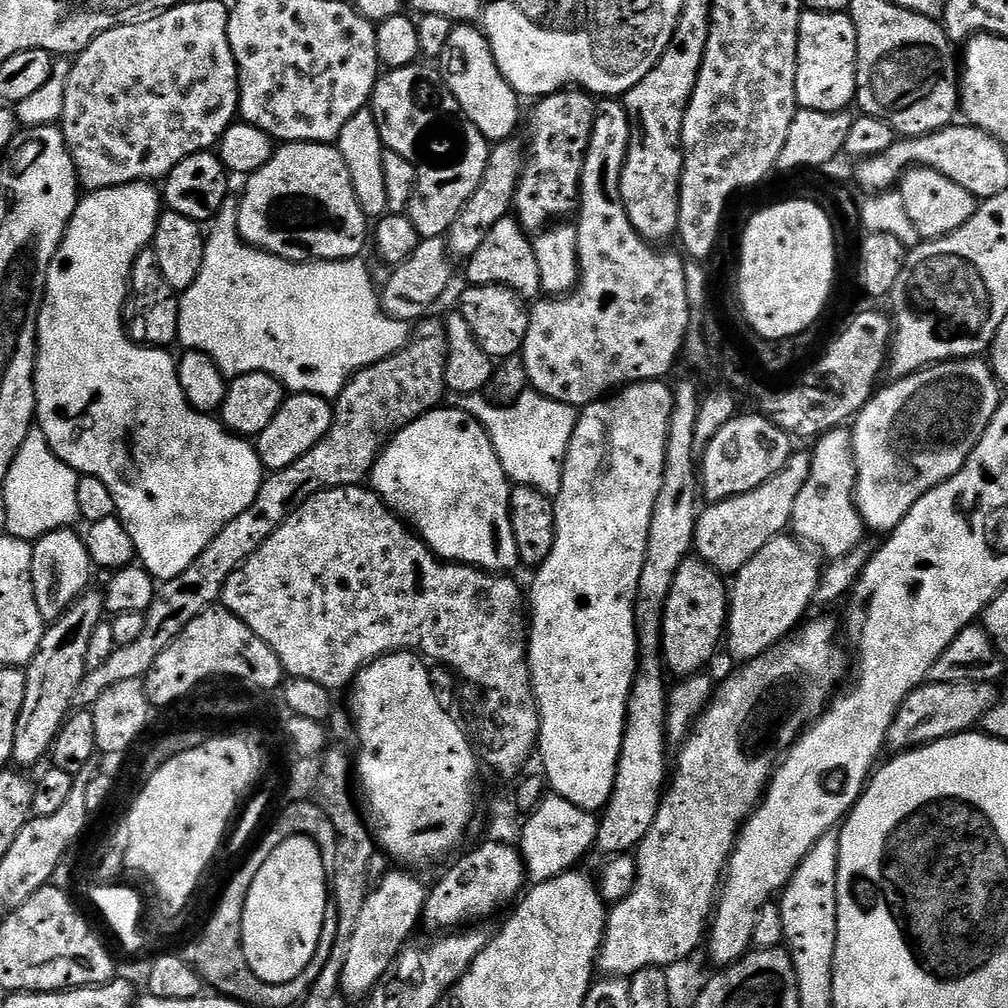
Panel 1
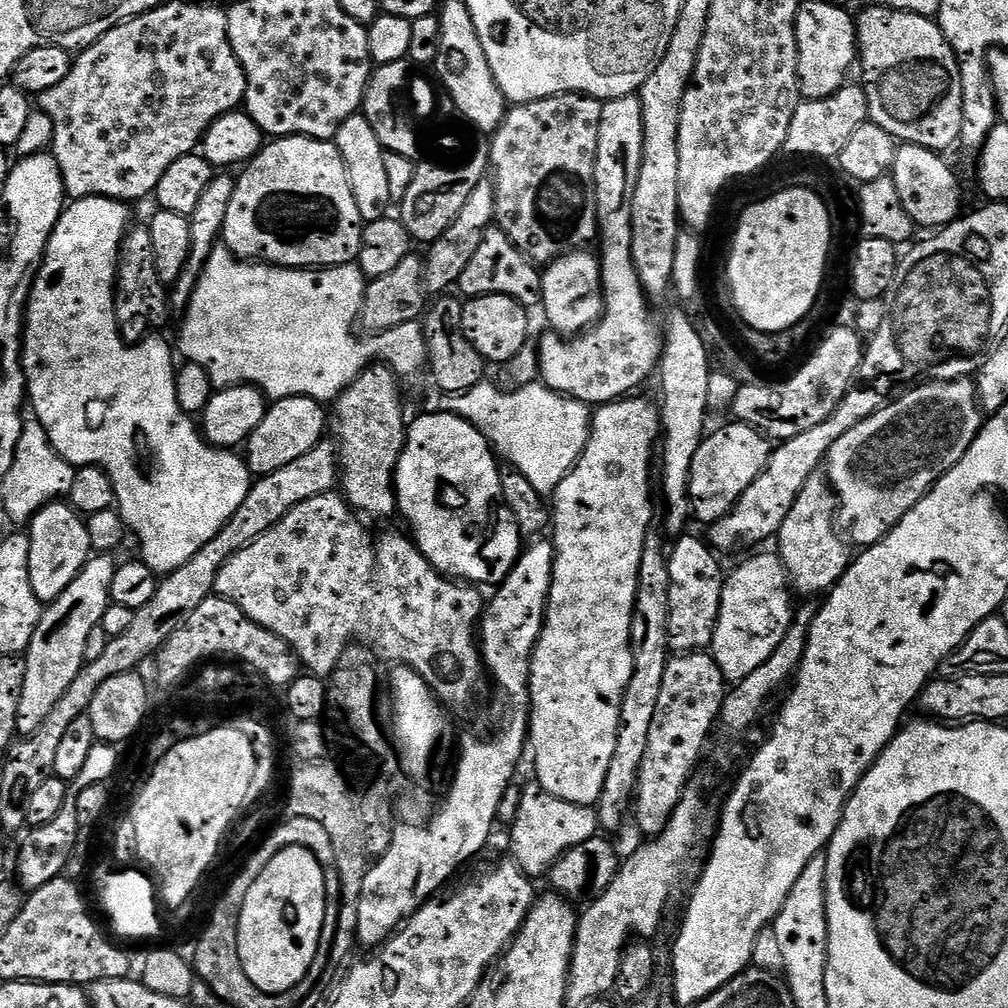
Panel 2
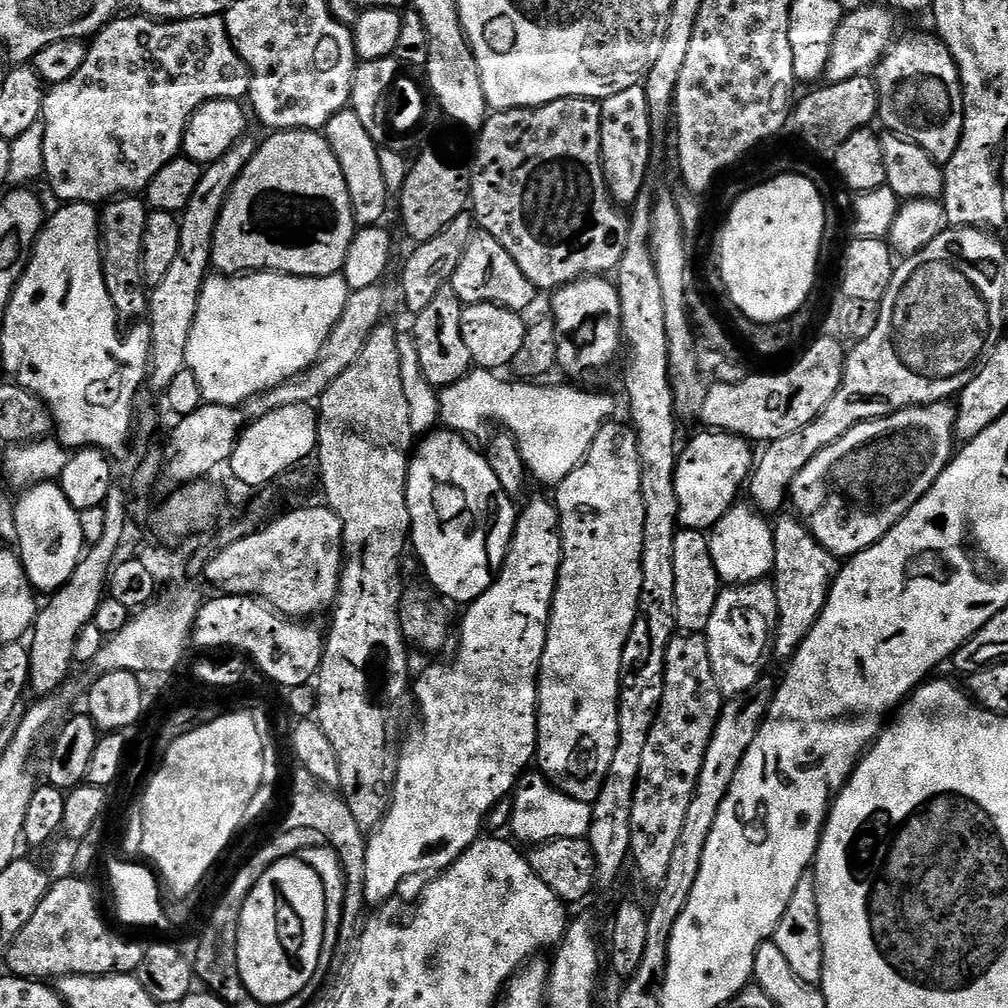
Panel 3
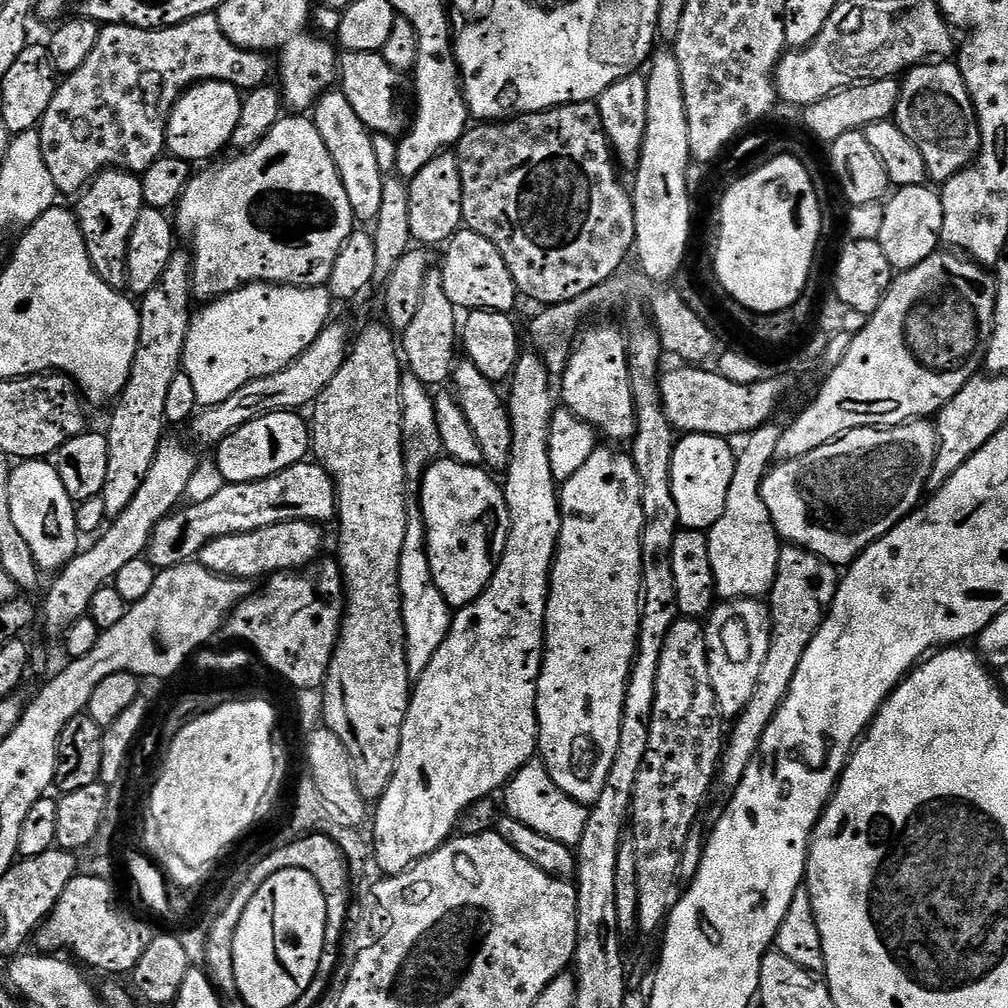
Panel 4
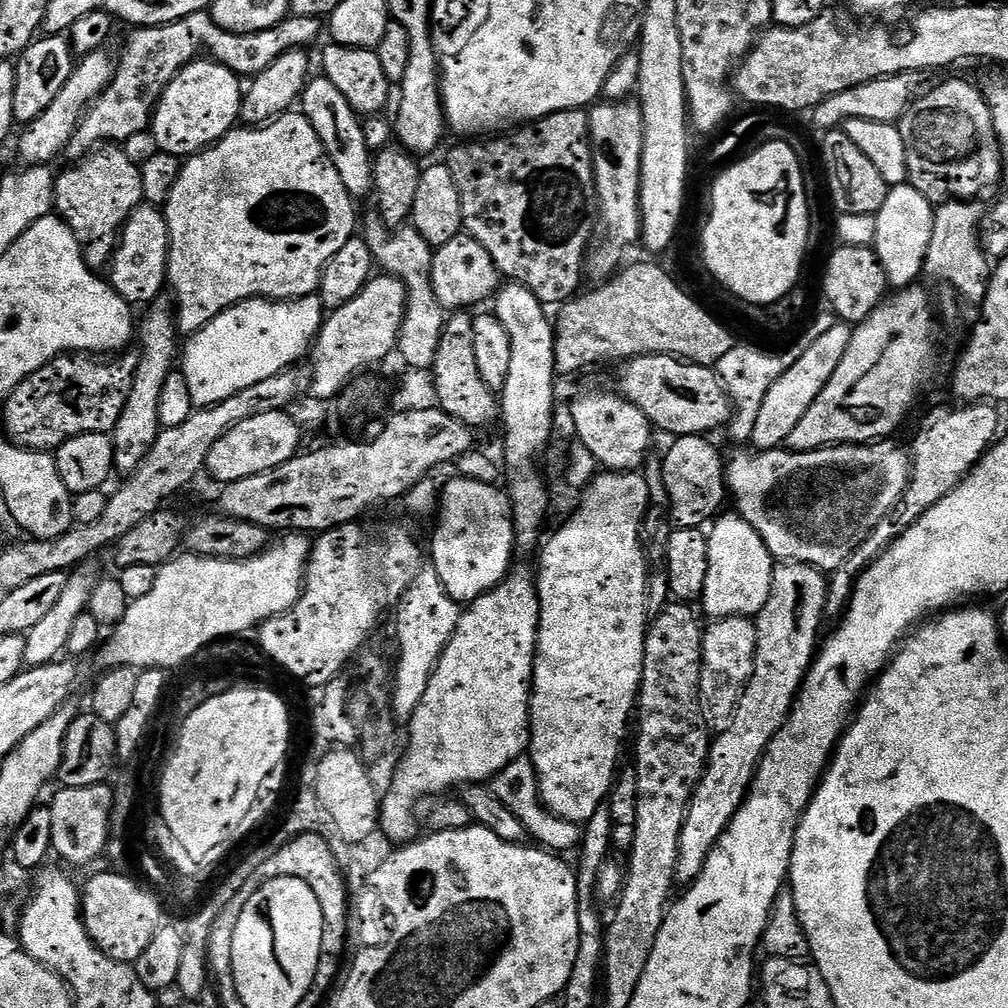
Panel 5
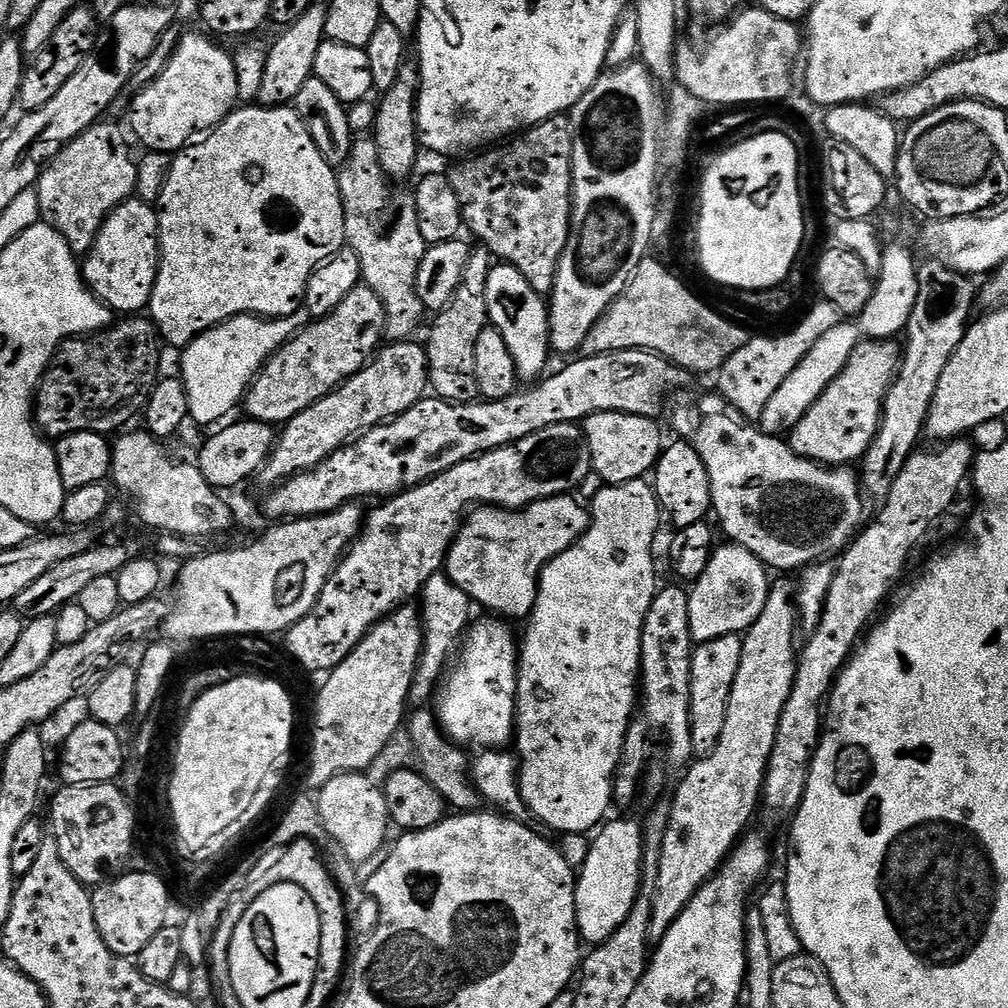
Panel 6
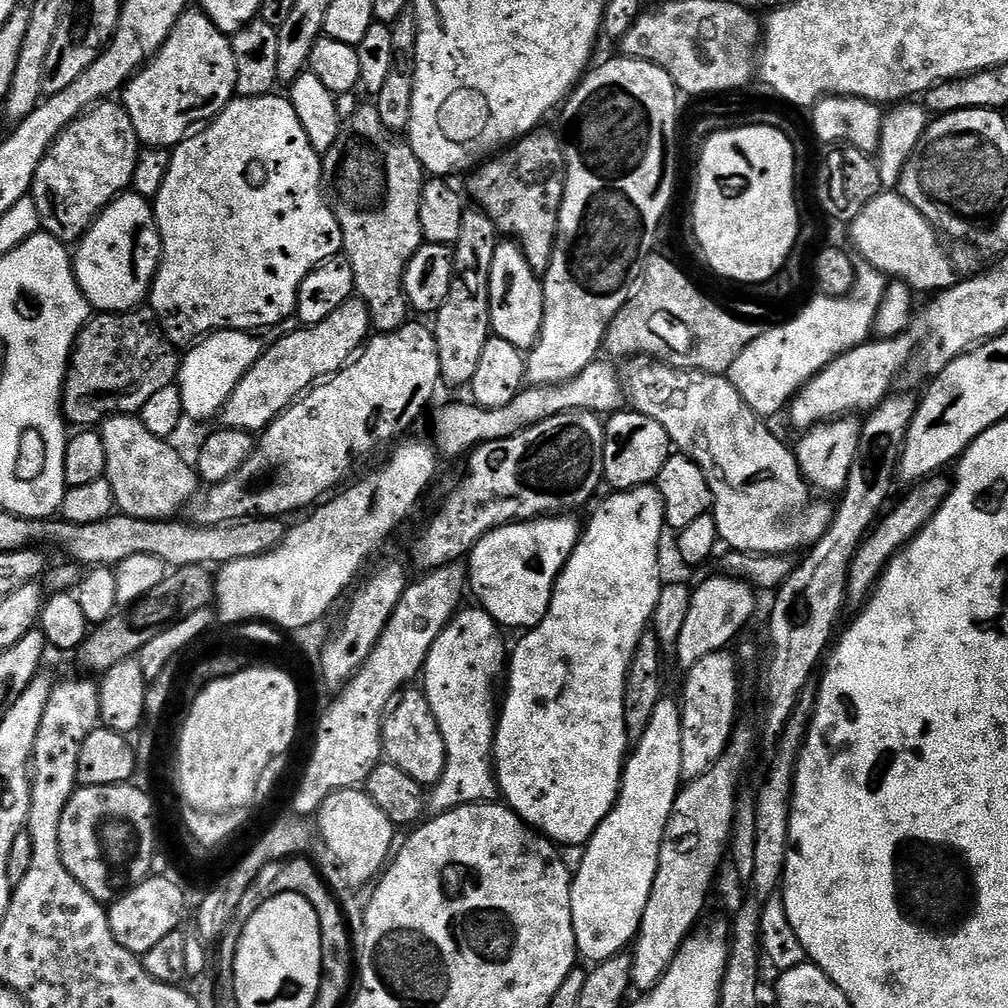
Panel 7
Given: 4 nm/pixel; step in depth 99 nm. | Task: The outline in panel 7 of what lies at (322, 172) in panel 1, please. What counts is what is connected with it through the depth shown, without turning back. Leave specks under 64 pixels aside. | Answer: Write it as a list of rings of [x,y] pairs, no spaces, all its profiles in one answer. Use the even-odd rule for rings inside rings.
[[[276,95],[233,98],[211,123],[193,131],[171,149],[172,161],[166,170],[166,182],[162,182],[162,190],[158,190],[154,198],[156,225],[160,231],[160,269],[152,279],[147,299],[147,303],[152,304],[151,315],[169,345],[188,346],[197,338],[203,338],[213,332],[231,330],[255,333],[260,330],[256,328],[272,328],[275,324],[282,323],[287,316],[291,317],[295,313],[296,295],[306,274],[310,274],[331,256],[341,255],[344,246],[342,230],[324,199],[324,190],[320,186],[321,153],[316,152],[314,146],[310,146],[310,138],[306,138],[306,130],[302,130],[302,122],[298,122],[298,114],[294,114],[291,99],[287,95]]]

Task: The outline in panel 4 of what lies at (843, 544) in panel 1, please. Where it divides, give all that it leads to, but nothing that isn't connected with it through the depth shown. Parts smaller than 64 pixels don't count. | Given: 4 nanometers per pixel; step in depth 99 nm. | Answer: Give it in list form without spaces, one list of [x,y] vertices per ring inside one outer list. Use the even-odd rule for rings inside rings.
[[[781,547],[778,570],[770,593],[772,614],[770,654],[766,654],[766,662],[762,662],[762,674],[758,674],[758,686],[754,686],[754,695],[750,698],[750,702],[746,702],[746,710],[735,717],[733,724],[736,725],[733,728],[731,725],[726,736],[718,769],[718,784],[725,790],[736,788],[738,782],[742,780],[742,774],[746,772],[750,758],[755,755],[766,726],[770,726],[778,706],[782,706],[790,690],[790,682],[794,682],[794,670],[798,670],[798,662],[802,662],[806,646],[810,646],[828,607],[836,597],[837,583],[837,565],[828,563],[821,556],[816,556],[805,548]]]

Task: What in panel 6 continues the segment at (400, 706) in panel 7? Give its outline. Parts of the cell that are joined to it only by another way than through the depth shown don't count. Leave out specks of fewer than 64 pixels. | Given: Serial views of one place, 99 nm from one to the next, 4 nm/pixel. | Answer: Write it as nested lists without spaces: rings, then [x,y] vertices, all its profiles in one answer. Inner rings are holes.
[[[416,710],[407,717],[406,731],[412,743],[412,755],[415,767],[421,776],[442,794],[442,798],[448,803],[449,809],[457,813],[474,812],[481,807],[480,792],[472,783],[470,775],[469,757],[464,757],[465,749],[457,746],[444,735],[435,711]]]

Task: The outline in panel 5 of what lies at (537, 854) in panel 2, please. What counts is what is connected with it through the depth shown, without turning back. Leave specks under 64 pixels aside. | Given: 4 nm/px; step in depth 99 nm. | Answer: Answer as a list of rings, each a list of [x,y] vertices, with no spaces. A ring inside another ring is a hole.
[[[525,754],[514,758],[514,762],[510,762],[510,766],[506,766],[506,770],[502,770],[497,776],[492,777],[490,787],[498,798],[498,802],[502,802],[502,806],[506,806],[506,810],[510,810],[510,814],[514,814],[514,818],[518,818],[518,822],[522,822],[529,837],[539,847],[553,854],[568,854],[564,852],[570,851],[571,848],[572,851],[579,849],[582,835],[581,825],[570,822],[566,818],[558,818],[558,814],[554,814],[544,805],[544,800],[540,797],[540,783],[532,765],[531,755]]]

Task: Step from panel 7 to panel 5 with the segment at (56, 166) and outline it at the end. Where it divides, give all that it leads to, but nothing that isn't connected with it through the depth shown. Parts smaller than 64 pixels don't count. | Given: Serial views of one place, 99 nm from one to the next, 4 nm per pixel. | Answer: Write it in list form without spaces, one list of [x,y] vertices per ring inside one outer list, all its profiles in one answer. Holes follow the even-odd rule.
[[[101,146],[55,177],[55,215],[68,223],[74,238],[78,238],[86,266],[97,274],[111,265],[125,222],[135,208],[145,203],[140,164],[120,148],[123,147]]]

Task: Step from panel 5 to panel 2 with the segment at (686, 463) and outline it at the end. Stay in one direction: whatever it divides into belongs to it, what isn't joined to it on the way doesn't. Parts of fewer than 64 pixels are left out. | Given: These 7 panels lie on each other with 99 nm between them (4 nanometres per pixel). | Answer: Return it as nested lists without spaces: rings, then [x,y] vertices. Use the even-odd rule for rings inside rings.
[[[731,423],[705,435],[702,446],[698,446],[698,454],[694,454],[694,464],[690,466],[692,515],[704,526],[717,524],[731,512],[732,505],[746,494],[754,478],[766,470],[766,462],[770,462],[772,457],[773,441],[763,432],[749,424]]]

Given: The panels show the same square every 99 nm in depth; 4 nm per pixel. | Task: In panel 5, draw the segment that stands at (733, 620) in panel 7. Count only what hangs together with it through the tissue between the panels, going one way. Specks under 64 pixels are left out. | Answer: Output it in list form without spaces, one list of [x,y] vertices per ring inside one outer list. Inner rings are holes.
[[[728,511],[711,525],[712,532],[710,528],[707,533],[708,569],[702,605],[705,612],[703,615],[708,615],[712,620],[731,616],[754,618],[762,606],[766,606],[766,598],[770,598],[774,558],[766,542],[762,542],[758,530],[754,530],[754,526],[750,526],[750,522],[746,522],[746,518],[739,512]]]

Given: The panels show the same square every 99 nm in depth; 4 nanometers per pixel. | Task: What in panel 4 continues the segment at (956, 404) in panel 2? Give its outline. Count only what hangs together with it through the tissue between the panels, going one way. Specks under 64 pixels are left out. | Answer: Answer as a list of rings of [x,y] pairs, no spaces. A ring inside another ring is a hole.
[[[927,419],[910,420],[907,424],[899,424],[893,428],[856,428],[852,432],[845,432],[844,435],[830,441],[828,444],[818,446],[818,450],[810,450],[810,454],[806,454],[802,458],[777,463],[768,469],[760,487],[760,497],[762,502],[766,502],[766,510],[776,527],[776,535],[780,537],[781,541],[797,548],[805,548],[808,552],[821,556],[830,564],[837,566],[851,564],[865,548],[870,547],[875,540],[881,540],[896,523],[904,519],[909,512],[913,511],[921,503],[922,497],[928,488],[928,479],[932,476],[932,467],[936,461],[937,443],[935,423],[929,422]]]

